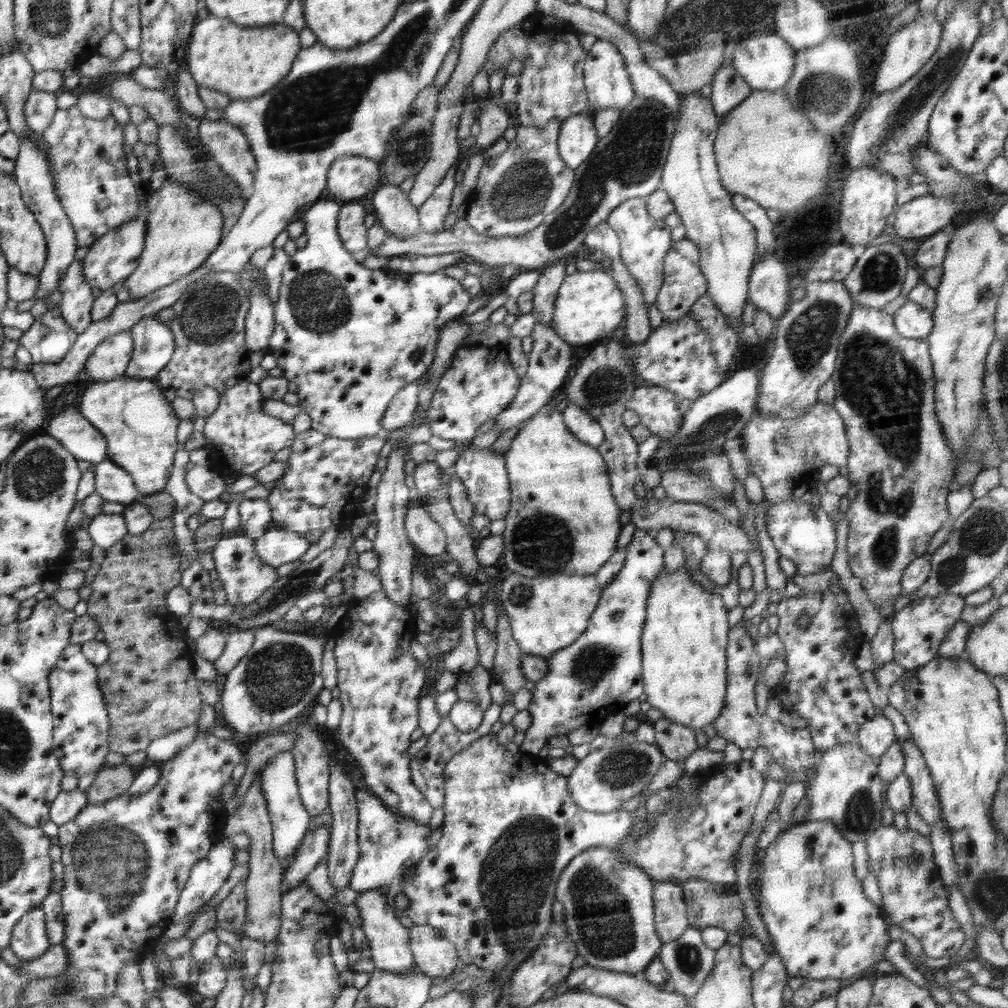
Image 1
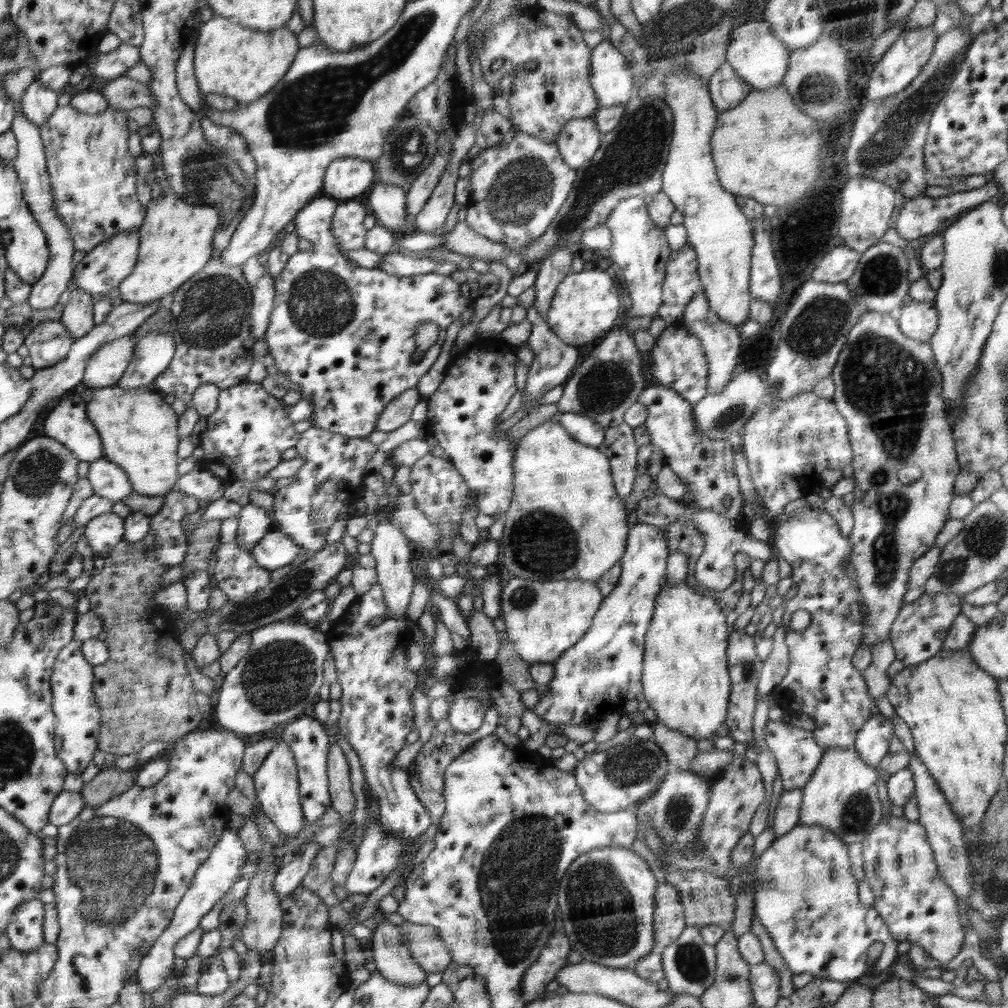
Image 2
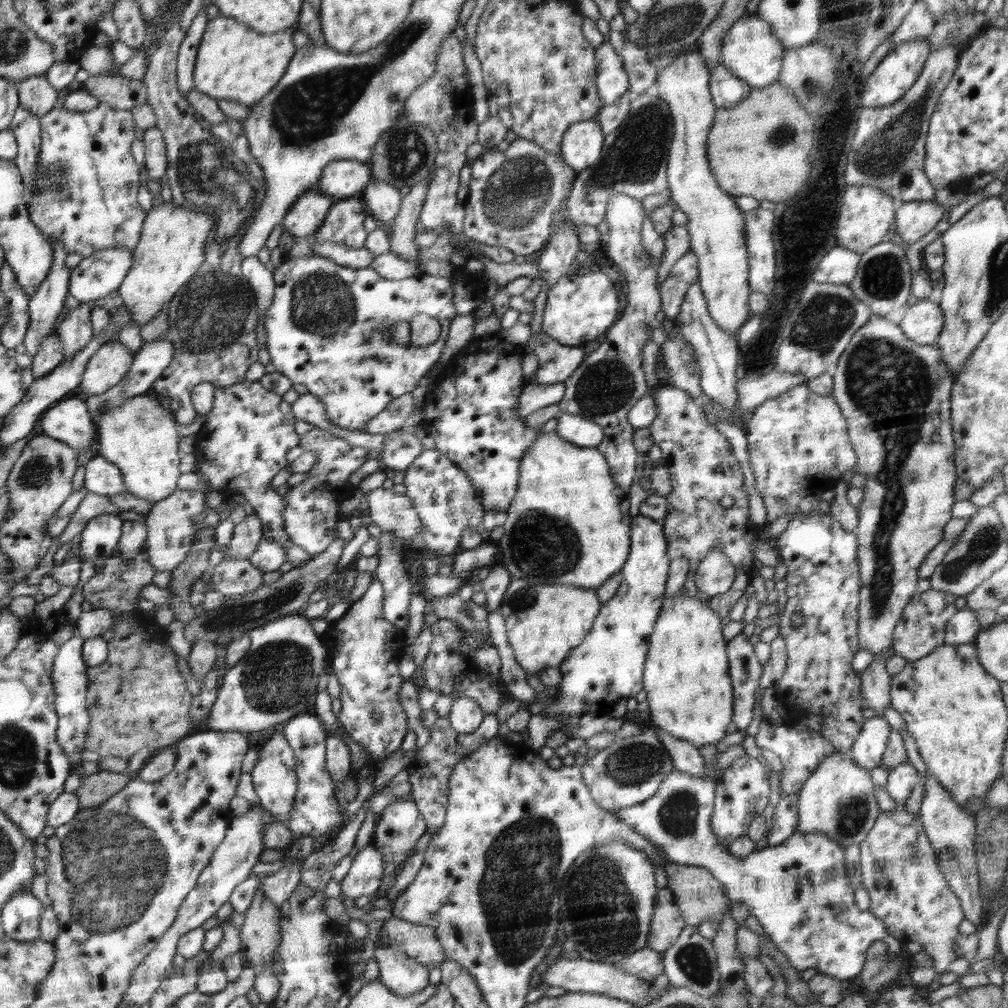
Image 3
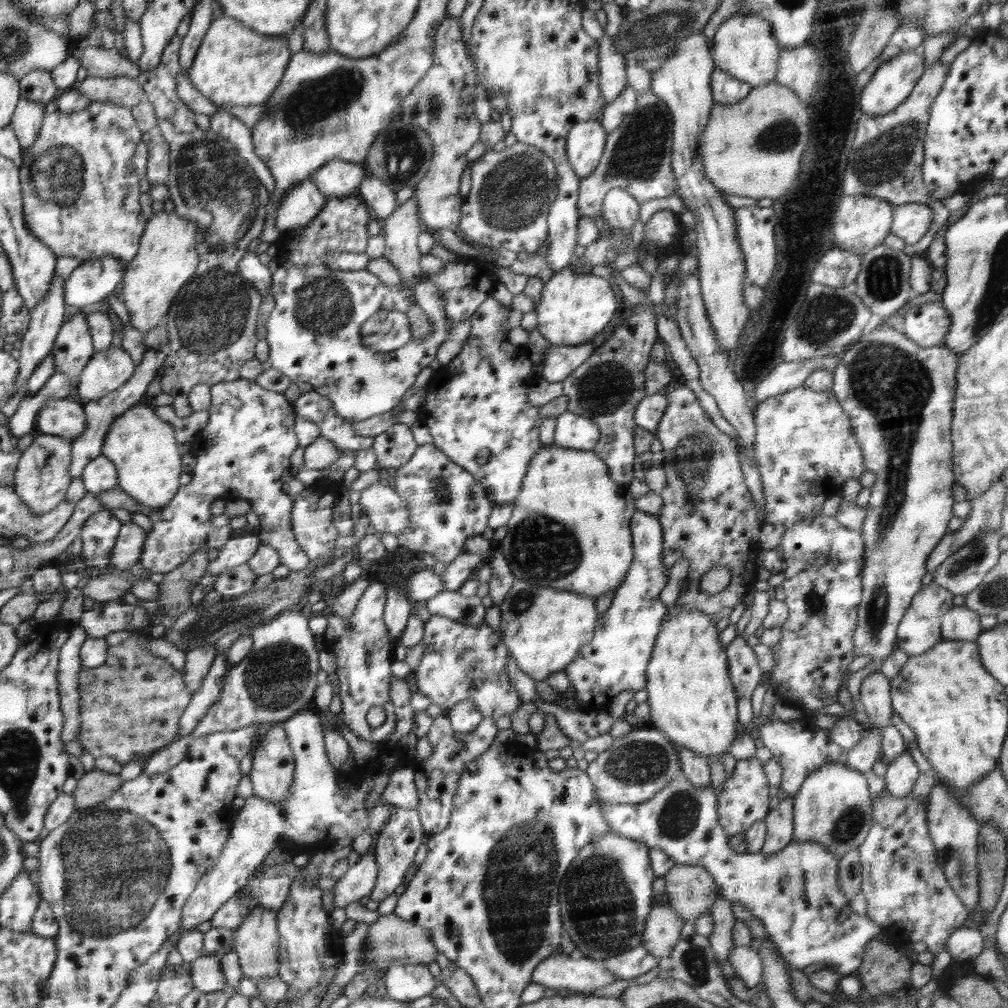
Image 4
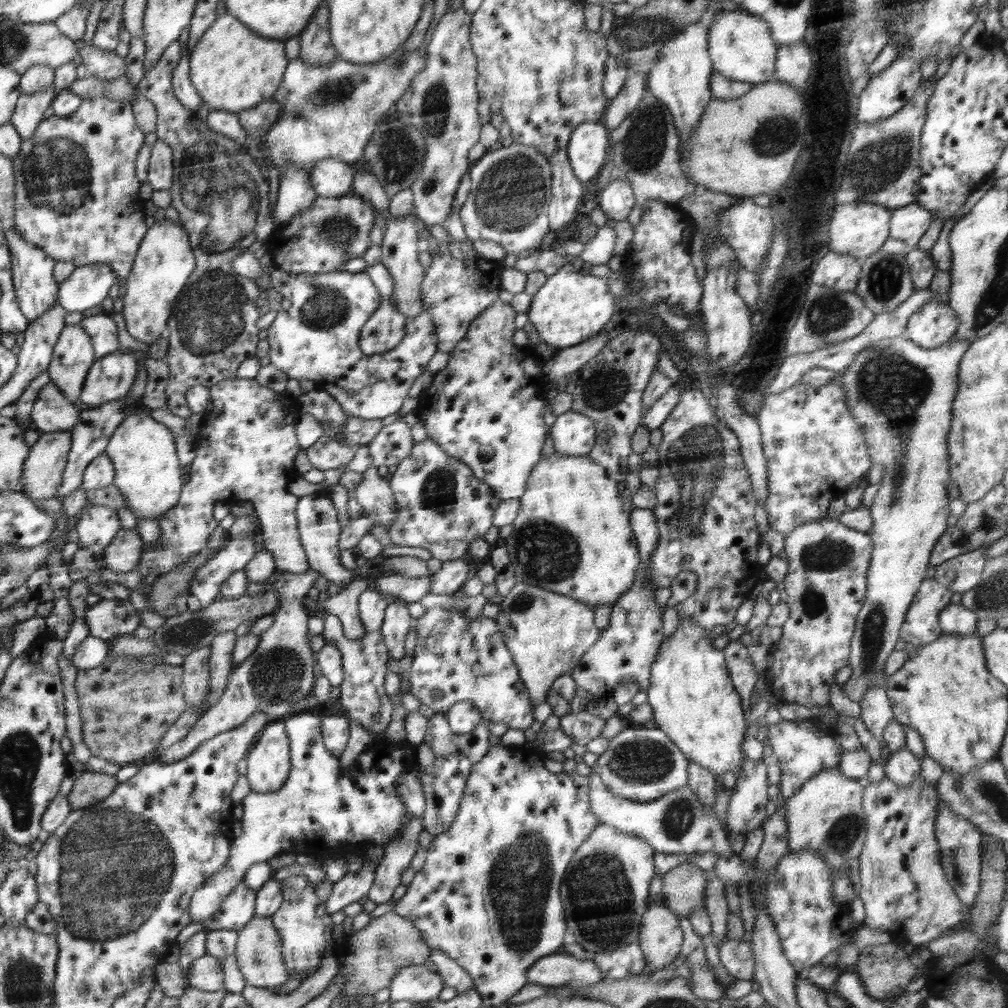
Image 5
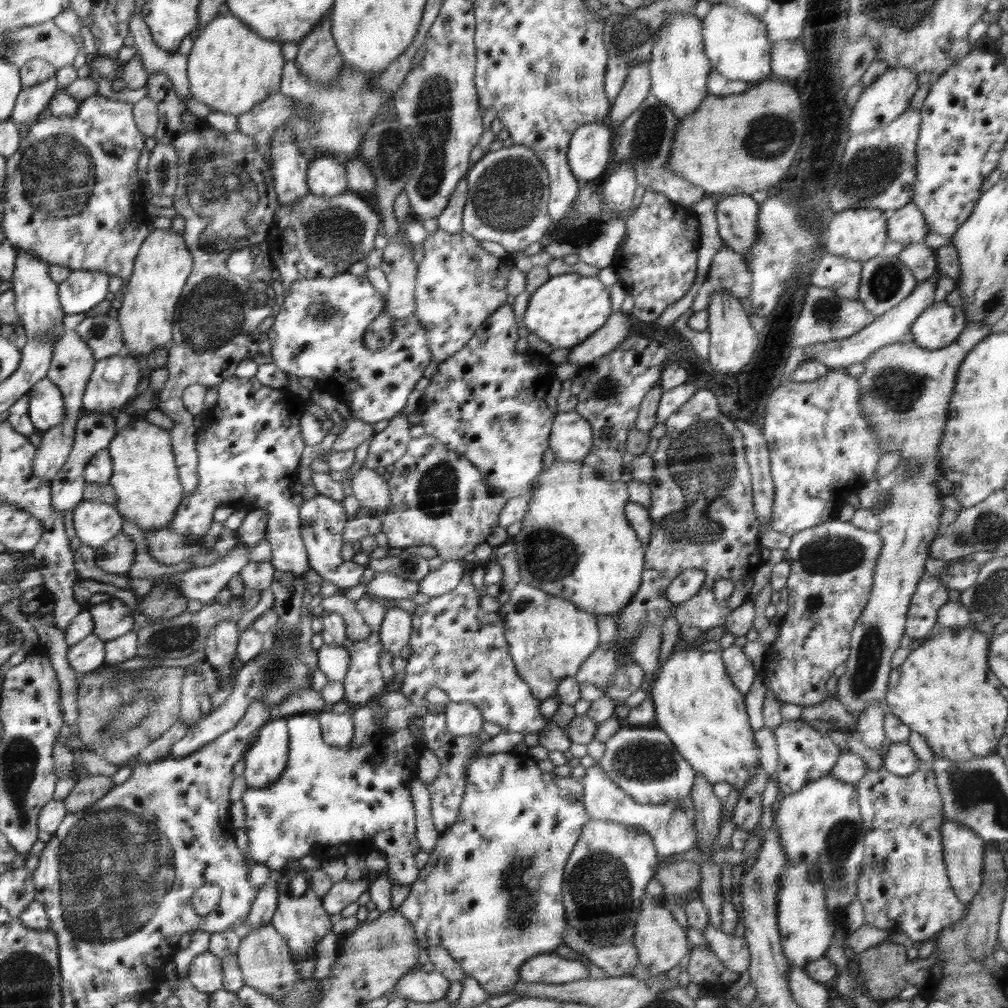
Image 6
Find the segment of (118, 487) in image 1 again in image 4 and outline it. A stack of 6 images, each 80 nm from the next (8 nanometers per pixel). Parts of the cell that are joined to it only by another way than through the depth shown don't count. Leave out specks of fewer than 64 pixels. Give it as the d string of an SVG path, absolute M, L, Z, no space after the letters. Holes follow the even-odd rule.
M101 454L83 470L82 482L84 488L94 494L115 489L119 486L118 467Z

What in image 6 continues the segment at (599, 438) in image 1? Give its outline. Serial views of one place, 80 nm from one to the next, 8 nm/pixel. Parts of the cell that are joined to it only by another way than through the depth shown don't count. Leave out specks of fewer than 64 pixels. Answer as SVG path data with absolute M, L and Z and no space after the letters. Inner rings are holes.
M575 410L556 414L549 436L556 461L582 461L592 445L593 430L583 416Z

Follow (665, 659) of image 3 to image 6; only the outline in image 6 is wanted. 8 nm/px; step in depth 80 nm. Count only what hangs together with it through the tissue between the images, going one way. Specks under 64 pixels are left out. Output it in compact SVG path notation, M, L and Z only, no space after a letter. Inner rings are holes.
M681 639L679 642L686 648L673 651L662 663L663 667L660 667L651 688L655 720L700 776L713 785L726 781L740 794L750 777L761 767L760 751L750 726L745 695L728 676L720 652L700 650L699 639L692 644Z

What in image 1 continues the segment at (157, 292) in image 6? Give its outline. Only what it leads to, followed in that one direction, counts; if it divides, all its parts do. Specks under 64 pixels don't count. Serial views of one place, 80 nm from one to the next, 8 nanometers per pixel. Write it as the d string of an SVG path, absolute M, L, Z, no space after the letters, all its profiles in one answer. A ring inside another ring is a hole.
M170 180L157 191L149 191L147 207L149 216L143 254L138 268L122 284L124 296L129 300L147 297L198 269L215 252L227 229L225 215L218 204Z

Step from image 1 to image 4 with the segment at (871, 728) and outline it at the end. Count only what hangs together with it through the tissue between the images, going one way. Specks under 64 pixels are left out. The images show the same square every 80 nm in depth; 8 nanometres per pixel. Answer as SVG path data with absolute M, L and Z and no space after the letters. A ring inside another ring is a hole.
M867 728L867 735L862 736L854 748L844 752L841 761L850 768L867 774L881 756L881 746L881 731Z

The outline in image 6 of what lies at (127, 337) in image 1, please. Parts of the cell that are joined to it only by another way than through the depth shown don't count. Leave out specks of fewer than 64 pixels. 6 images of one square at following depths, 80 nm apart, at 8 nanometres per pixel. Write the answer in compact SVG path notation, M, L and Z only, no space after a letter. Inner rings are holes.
M118 354L99 359L83 394L84 411L108 415L136 392L140 380L142 374L134 357Z

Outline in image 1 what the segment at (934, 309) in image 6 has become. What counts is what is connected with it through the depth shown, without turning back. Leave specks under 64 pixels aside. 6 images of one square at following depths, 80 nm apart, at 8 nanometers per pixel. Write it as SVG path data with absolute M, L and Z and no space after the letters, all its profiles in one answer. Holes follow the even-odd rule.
M906 301L894 313L893 321L898 334L904 338L923 339L933 329L933 312L914 301Z

